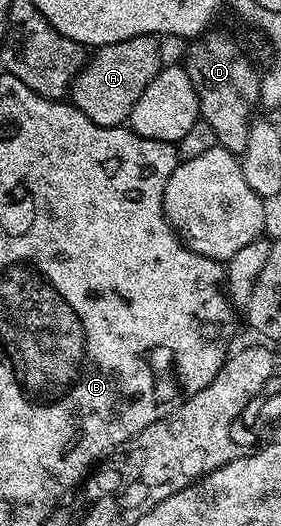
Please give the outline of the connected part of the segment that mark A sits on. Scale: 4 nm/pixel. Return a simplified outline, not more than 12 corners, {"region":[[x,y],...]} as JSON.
{"region":[[154,35],[96,47],[72,105],[125,126],[161,71]]}

